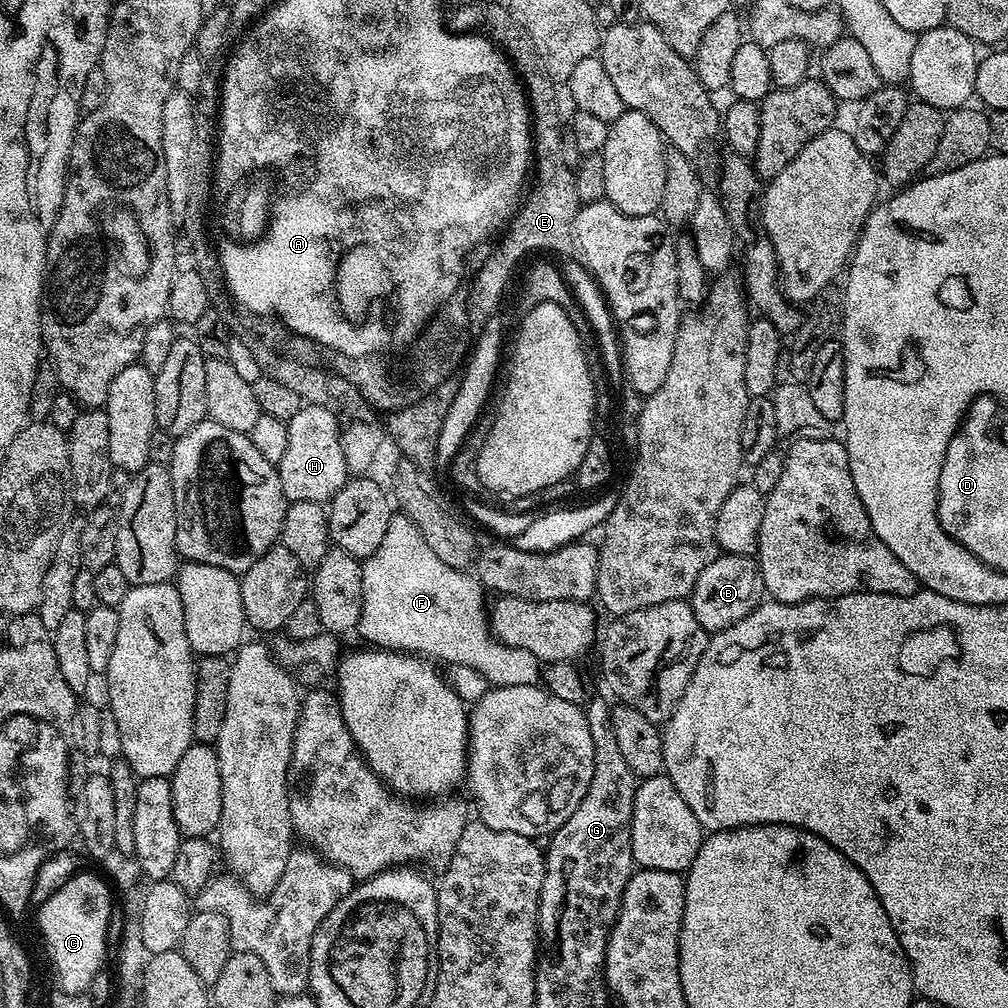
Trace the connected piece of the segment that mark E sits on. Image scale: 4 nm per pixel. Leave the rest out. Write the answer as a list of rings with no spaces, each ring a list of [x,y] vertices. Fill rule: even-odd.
[[[464,4],[457,10],[456,16],[449,15],[446,23],[453,32],[472,34],[482,29],[487,36],[509,60],[512,61],[530,105],[530,123],[535,129],[532,137],[534,153],[534,180],[536,185],[523,197],[522,203],[515,216],[507,225],[506,231],[499,237],[500,245],[486,258],[486,266],[476,282],[472,295],[473,329],[479,330],[489,318],[501,311],[500,303],[504,300],[504,291],[516,272],[523,256],[531,252],[540,252],[545,248],[548,252],[572,252],[572,227],[574,218],[580,209],[578,193],[574,191],[574,168],[566,162],[562,150],[564,136],[556,133],[560,128],[560,104],[556,101],[556,88],[548,71],[544,69],[540,56],[534,50],[528,35],[522,26],[516,24],[511,11],[500,4],[488,4],[484,12],[472,4]],[[484,24],[484,28],[482,27]],[[505,235],[505,236],[504,236]],[[504,236],[504,237],[503,237]]]

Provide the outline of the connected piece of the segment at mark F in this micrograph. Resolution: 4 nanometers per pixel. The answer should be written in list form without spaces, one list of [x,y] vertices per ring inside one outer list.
[[[403,514],[393,515],[390,526],[386,526],[386,538],[382,538],[382,546],[378,546],[378,550],[374,550],[374,554],[370,554],[368,559],[363,561],[362,567],[364,569],[364,573],[362,574],[364,601],[362,602],[362,618],[360,619],[358,632],[359,635],[362,634],[368,639],[365,641],[367,641],[369,645],[385,650],[403,650],[409,654],[419,654],[425,658],[431,658],[436,662],[444,660],[443,663],[445,665],[457,664],[458,666],[470,666],[474,670],[478,670],[478,674],[485,676],[489,685],[498,688],[502,686],[526,686],[527,684],[535,684],[541,679],[542,664],[541,661],[534,658],[534,654],[530,654],[521,648],[506,646],[493,636],[490,620],[486,615],[486,600],[484,604],[486,592],[479,579],[467,571],[446,566],[446,562],[442,562],[442,558],[438,558],[438,554],[434,554],[434,550],[430,550],[430,546],[426,546],[426,538],[422,538],[422,534],[416,529],[414,522],[409,516]]]

